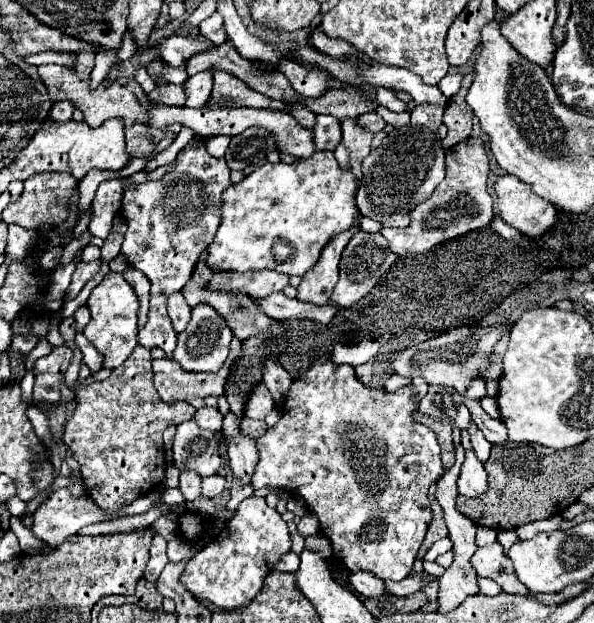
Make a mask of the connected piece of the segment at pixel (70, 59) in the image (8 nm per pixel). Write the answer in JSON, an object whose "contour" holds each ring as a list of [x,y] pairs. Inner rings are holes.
{"contour":[[[45,51],[37,55],[25,55],[25,61],[31,65],[43,65],[43,63],[59,63],[59,65],[77,65],[75,53],[61,53],[61,51]]]}

